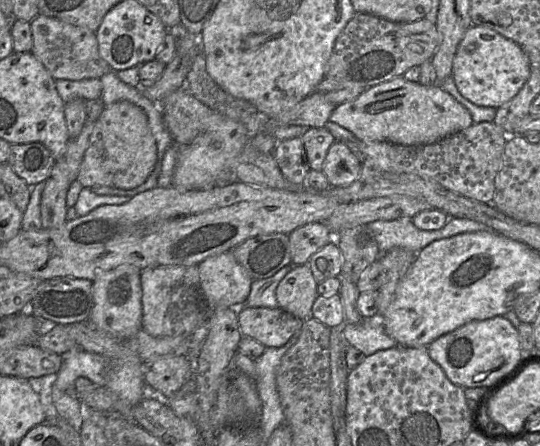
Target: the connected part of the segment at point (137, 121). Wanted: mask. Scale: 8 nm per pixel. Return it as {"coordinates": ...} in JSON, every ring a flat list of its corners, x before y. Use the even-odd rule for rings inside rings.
{"coordinates":[[121,100,106,106,95,123,77,176,83,188,133,189,143,184,157,162,157,144,143,109]]}

